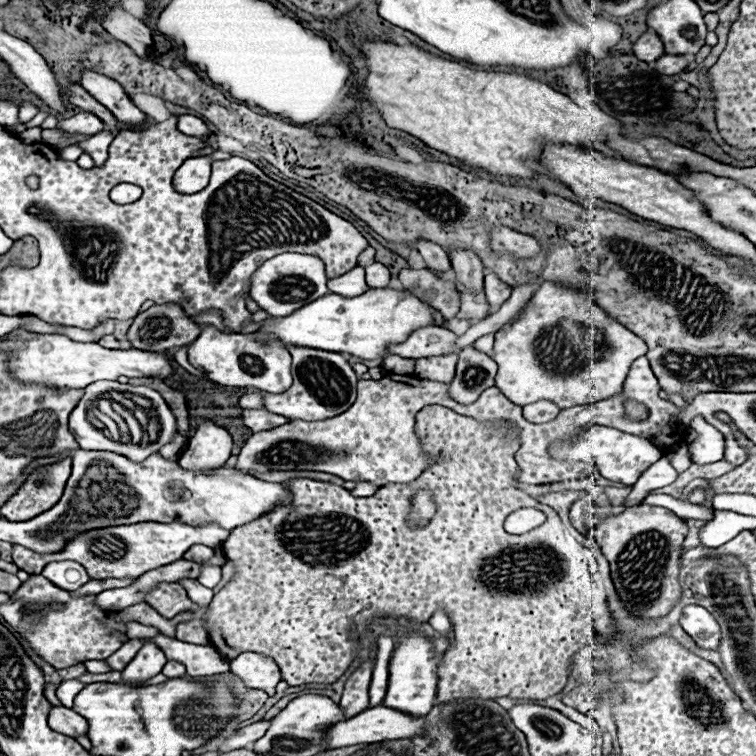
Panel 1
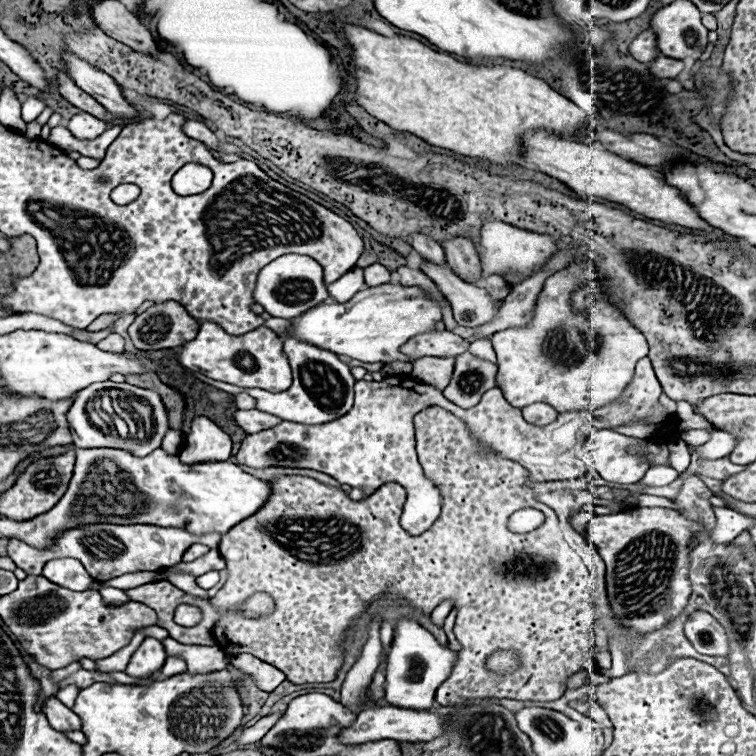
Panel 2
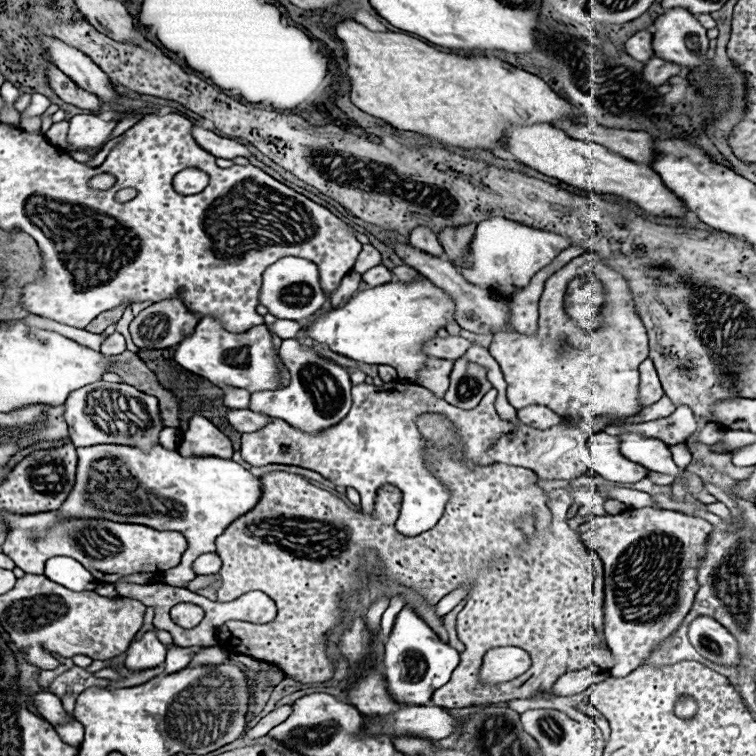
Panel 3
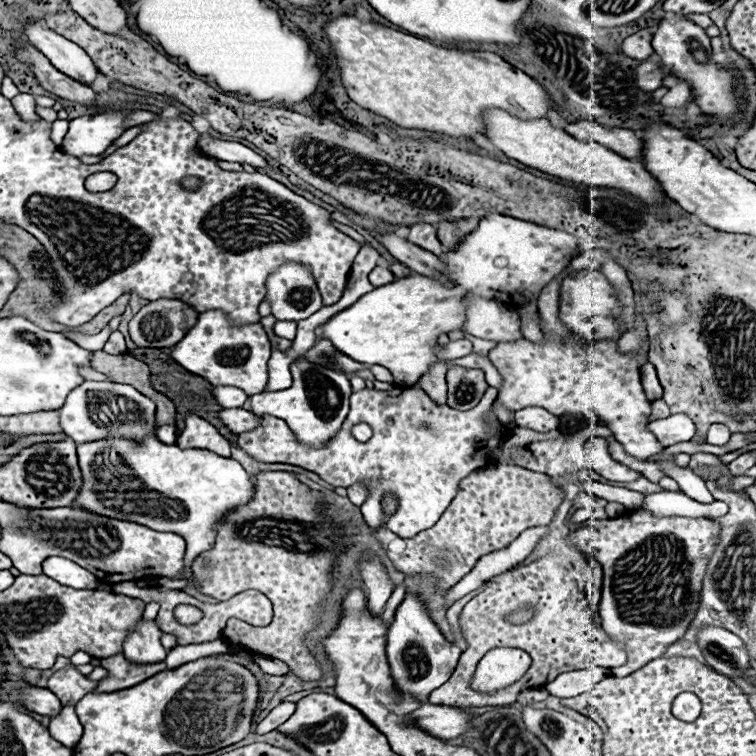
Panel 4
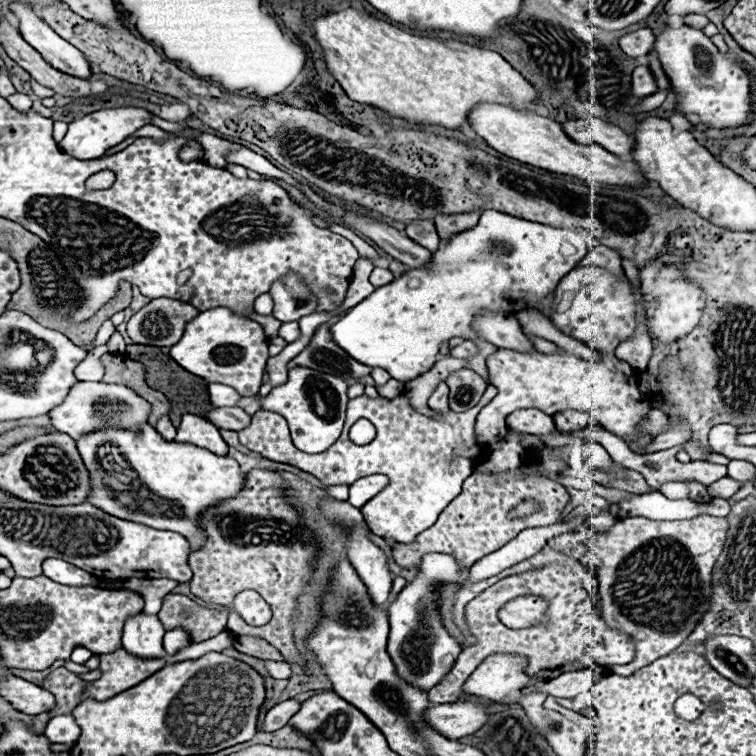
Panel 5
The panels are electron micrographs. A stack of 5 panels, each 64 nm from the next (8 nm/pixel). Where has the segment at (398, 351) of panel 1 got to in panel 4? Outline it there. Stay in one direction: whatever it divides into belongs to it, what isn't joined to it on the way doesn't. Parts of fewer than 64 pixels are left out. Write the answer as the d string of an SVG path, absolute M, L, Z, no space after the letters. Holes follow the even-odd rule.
M462 338L462 340L452 340L448 342L446 346L436 346L436 356L440 360L456 360L456 358L462 358L462 356L468 356L472 352L472 344L470 340Z

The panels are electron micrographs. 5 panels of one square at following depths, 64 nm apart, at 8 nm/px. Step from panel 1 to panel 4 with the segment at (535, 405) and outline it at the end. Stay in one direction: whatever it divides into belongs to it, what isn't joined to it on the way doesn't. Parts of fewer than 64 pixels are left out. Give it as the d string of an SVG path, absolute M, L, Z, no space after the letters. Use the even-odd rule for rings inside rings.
M530 406L530 408L522 408L514 414L516 424L522 428L530 428L536 432L550 432L556 430L560 426L560 418L550 414L548 410L540 408L540 406Z

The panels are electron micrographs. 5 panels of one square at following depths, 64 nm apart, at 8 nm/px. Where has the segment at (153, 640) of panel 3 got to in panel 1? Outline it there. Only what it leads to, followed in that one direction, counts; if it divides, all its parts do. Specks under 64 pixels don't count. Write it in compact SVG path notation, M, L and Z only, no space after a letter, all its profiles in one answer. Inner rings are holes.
M148 642L148 644L144 644L140 648L140 652L122 670L122 682L128 684L128 686L132 686L132 688L138 688L146 680L150 680L156 674L160 674L166 662L168 660L162 654L162 650L158 646L154 646L154 644Z

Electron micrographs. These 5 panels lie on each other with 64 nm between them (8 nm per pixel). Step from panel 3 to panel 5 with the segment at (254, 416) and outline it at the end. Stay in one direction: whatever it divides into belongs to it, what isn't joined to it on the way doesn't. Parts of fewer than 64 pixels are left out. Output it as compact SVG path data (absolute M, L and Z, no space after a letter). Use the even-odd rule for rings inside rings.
M214 408L208 412L208 420L218 428L240 432L250 426L252 416L246 414L242 408Z

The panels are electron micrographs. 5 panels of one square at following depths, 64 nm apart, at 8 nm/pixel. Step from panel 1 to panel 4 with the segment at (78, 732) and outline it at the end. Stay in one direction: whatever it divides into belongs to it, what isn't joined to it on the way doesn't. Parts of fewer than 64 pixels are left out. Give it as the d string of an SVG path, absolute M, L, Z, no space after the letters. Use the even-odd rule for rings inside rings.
M22 686L18 702L24 708L28 708L36 714L48 716L48 718L56 718L62 710L60 700L48 688L38 688L38 686Z

